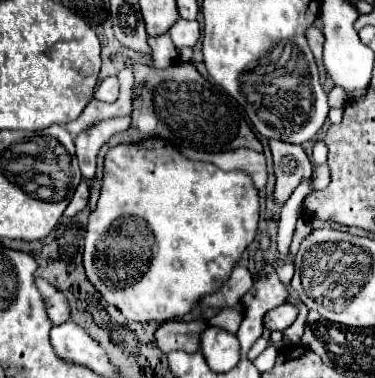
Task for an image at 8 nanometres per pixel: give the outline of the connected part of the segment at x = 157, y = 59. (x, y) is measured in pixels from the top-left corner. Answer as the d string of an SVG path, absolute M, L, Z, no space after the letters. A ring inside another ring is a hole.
M169 34L155 36L155 38L149 38L147 42L151 46L151 56L153 56L151 66L169 68L173 64L173 56L175 56L175 44L171 42L171 36Z

